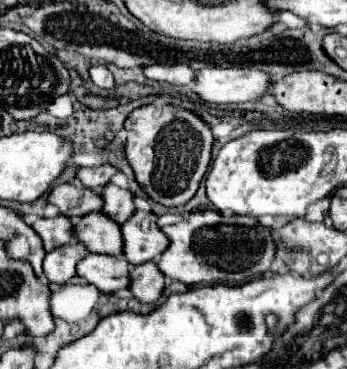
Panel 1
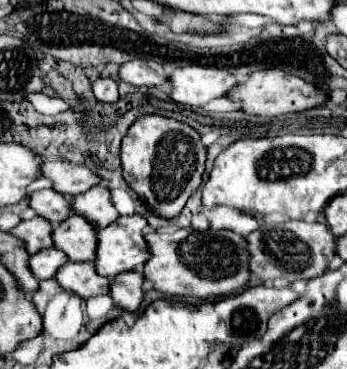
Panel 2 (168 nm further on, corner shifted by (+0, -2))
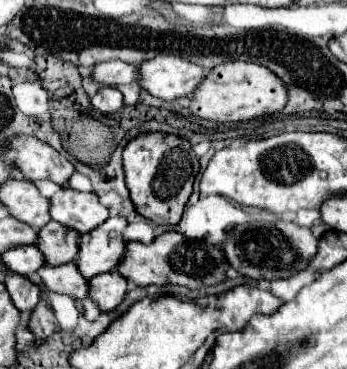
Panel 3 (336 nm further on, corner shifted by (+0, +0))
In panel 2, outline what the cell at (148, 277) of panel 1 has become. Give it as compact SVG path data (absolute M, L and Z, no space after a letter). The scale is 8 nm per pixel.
M128 271L128 273L112 277L110 297L114 299L114 305L126 311L136 311L144 297L142 283L144 283L142 273L136 273L136 271Z

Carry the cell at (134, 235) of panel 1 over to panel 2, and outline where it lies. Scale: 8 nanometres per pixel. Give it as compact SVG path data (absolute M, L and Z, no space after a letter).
M128 215L118 217L114 223L100 229L96 235L96 273L110 279L118 273L140 269L150 257L150 251L142 235L142 229L146 225L148 223L144 217Z

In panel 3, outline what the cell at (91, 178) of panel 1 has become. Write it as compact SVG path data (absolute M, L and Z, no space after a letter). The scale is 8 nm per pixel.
M12 137L8 147L16 151L16 159L12 163L30 181L50 179L64 187L74 173L74 165L66 157L36 137Z

